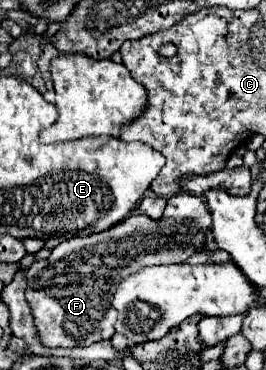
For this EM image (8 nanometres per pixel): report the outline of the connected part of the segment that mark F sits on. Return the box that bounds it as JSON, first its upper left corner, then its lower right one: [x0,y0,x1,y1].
[25,193,211,347]

